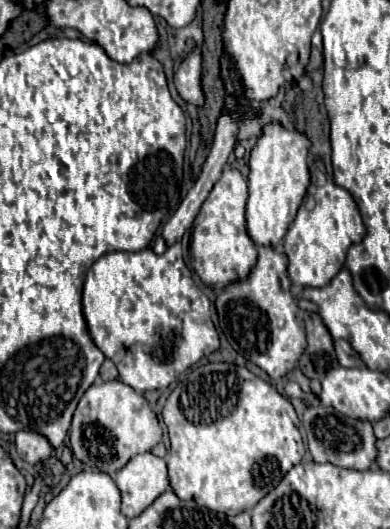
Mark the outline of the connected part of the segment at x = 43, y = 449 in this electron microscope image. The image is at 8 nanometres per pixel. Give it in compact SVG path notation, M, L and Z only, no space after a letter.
M30 430L16 432L16 450L18 456L30 464L40 464L52 454L52 444L46 436Z

